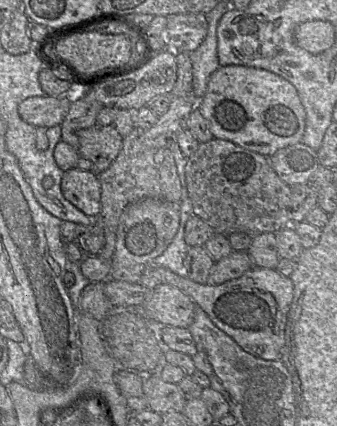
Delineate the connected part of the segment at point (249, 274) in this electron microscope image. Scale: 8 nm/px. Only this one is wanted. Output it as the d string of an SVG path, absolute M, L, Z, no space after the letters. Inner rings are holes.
M147 266L154 277L179 288L199 305L211 321L229 335L244 351L265 360L279 360L285 345L285 327L293 300L290 277L276 269L253 266L242 276L219 285L200 284L164 267Z

